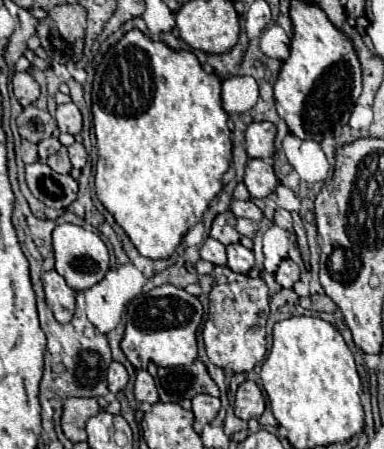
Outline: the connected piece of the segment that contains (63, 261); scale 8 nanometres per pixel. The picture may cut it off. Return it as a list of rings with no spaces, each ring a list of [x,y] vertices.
[[[73,223],[57,225],[53,231],[53,249],[55,249],[55,269],[65,277],[67,285],[75,291],[83,291],[99,283],[109,271],[109,251],[101,237],[93,231],[87,231]]]

